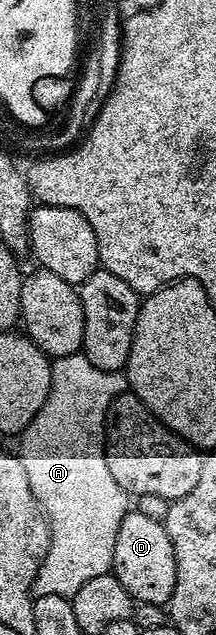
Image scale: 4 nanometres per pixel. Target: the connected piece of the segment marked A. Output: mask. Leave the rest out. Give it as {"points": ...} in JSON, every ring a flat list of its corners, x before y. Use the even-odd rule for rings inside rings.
{"points":[[81,352,53,359,50,363,48,396,40,412,36,412,20,435,20,457,28,476,28,488,50,521,50,547,34,581,37,596,51,594,70,598,83,584,88,584,88,580,111,573,116,532,120,532,120,520,124,520,131,509,132,498,116,480,112,480,106,459,106,413,114,397,123,393,127,386,125,373,96,368,96,364]]}

